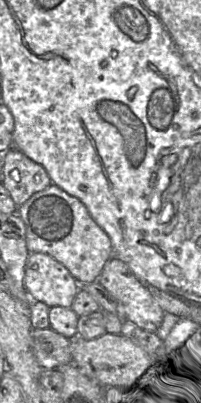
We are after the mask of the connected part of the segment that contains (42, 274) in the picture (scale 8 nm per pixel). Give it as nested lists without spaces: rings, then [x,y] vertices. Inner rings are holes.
[[[30,253],[25,265],[24,287],[31,301],[51,307],[71,308],[81,285],[70,271],[49,254]]]

